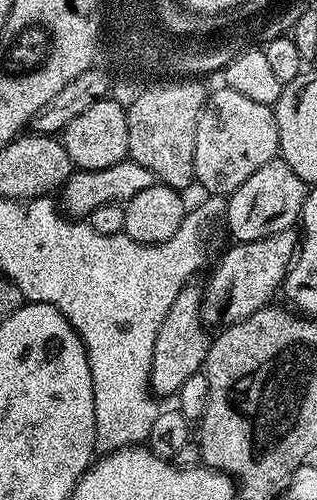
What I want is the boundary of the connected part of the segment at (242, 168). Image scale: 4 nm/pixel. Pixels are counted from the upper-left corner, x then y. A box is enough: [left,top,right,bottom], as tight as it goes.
[193,88,279,196]

